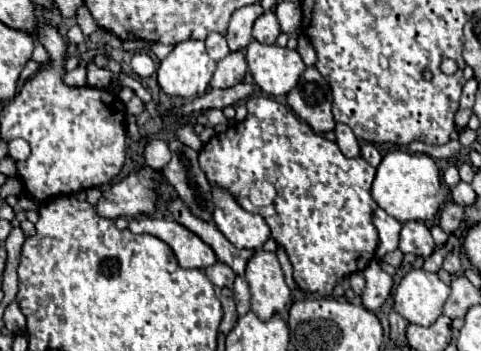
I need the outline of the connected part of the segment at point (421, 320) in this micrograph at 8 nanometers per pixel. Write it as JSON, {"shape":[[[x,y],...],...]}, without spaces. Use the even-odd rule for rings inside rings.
{"shape":[[[410,270],[396,288],[394,310],[410,324],[430,326],[442,314],[450,286],[438,274],[426,270]]]}

